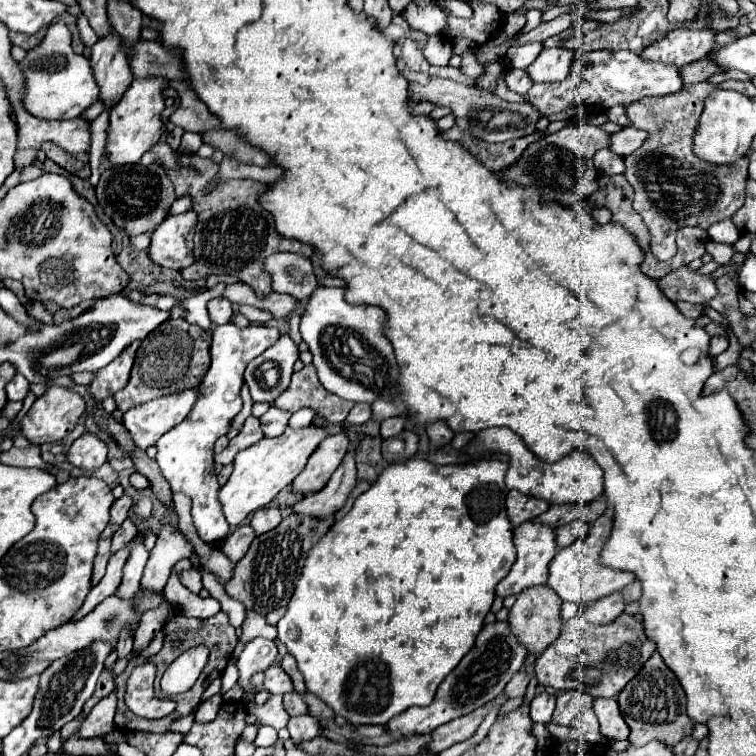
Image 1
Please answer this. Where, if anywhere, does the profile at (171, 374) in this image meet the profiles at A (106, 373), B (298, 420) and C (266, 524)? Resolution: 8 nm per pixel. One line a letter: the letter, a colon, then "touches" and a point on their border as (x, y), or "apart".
A: touches (130, 369)
B: apart
C: apart

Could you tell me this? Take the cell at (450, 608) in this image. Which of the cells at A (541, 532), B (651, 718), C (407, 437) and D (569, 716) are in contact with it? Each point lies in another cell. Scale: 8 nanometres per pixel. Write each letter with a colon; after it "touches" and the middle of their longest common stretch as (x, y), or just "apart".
A: touches (512, 565)
B: apart
C: touches (402, 459)
D: apart

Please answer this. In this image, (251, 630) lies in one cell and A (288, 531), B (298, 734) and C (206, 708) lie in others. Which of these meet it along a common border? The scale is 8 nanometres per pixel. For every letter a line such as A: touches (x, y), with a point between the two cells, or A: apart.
A: touches (255, 612)
B: apart
C: apart

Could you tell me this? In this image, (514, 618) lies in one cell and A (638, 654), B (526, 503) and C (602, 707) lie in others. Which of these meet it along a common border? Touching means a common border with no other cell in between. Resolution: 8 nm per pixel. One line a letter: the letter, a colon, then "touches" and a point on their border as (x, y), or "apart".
A: touches (553, 642)
B: apart
C: apart

